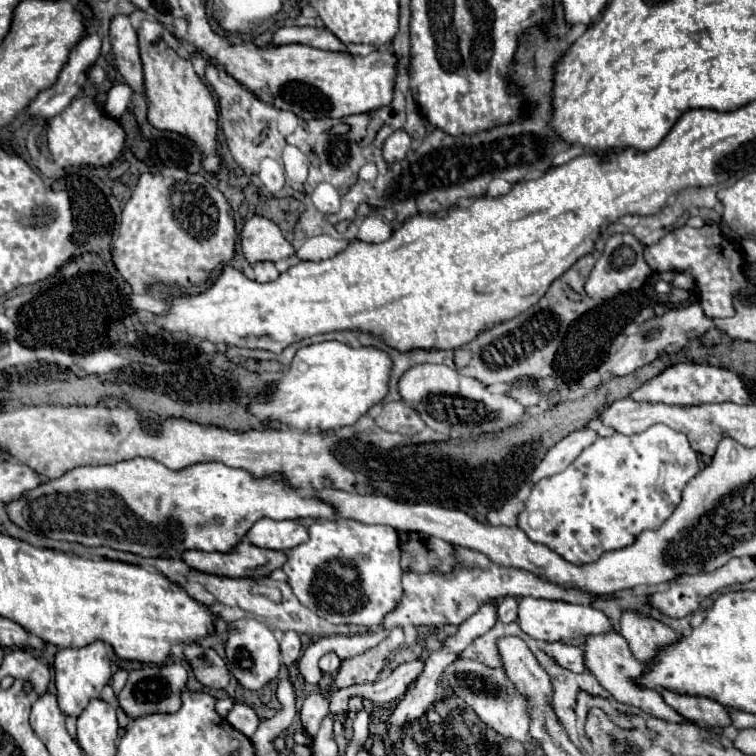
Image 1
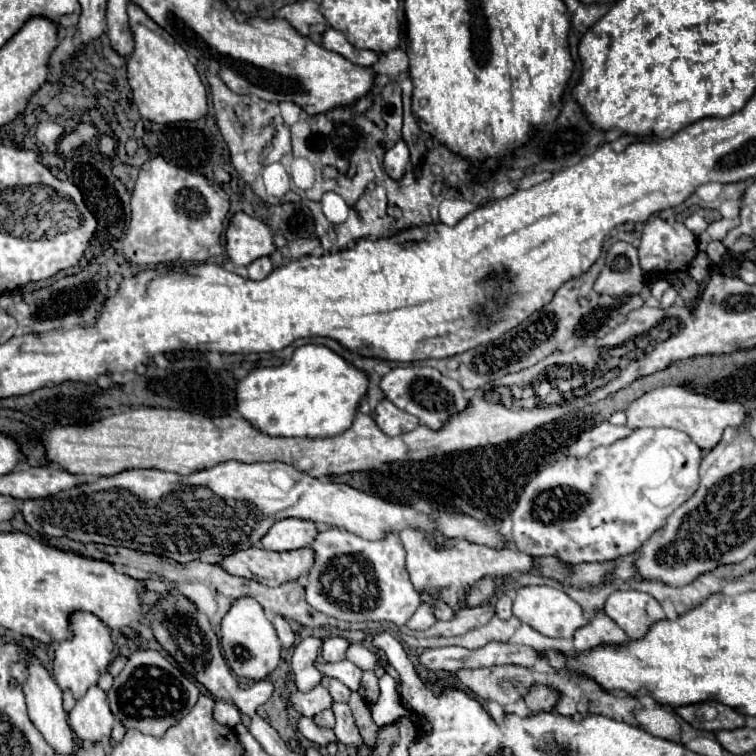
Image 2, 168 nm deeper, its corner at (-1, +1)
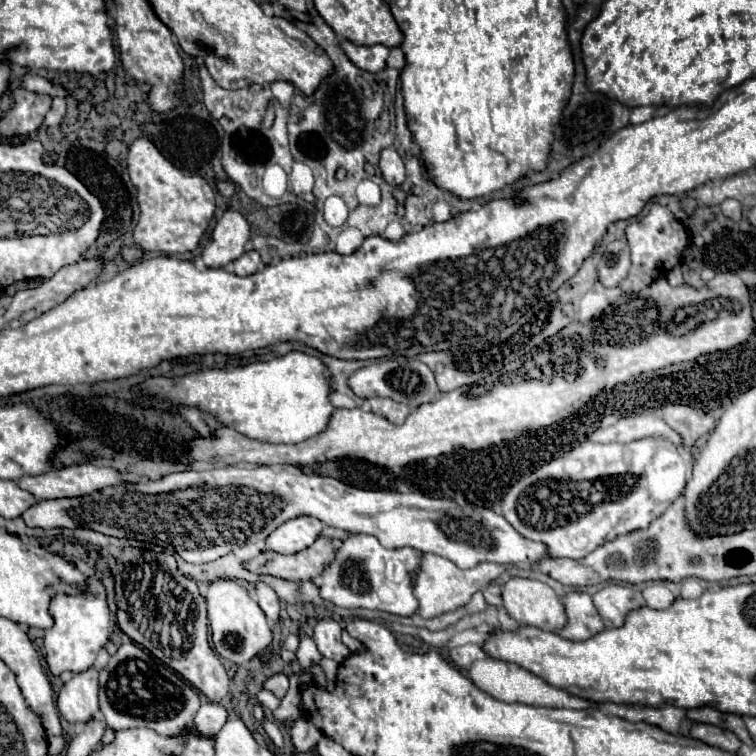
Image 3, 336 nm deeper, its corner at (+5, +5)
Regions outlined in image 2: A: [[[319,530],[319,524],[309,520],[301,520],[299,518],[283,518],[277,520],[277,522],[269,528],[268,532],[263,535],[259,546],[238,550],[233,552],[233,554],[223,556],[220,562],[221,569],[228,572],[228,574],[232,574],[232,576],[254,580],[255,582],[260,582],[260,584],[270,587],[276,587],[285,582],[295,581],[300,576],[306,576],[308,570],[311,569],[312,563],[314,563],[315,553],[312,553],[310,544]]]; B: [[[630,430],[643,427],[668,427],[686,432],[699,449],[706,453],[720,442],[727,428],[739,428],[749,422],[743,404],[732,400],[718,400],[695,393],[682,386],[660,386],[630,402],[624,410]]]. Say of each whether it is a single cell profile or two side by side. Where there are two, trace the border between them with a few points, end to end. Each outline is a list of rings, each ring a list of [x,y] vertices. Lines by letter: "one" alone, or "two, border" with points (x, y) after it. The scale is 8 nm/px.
A: two, border (259, 546), (275, 551), (309, 547)
B: one

